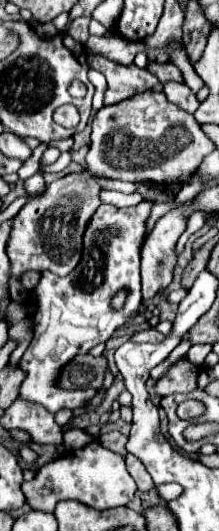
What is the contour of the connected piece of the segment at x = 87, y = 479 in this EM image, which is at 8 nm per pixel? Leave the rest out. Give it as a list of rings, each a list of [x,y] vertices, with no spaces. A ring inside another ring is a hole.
[[[93,441],[83,449],[71,451],[43,465],[33,481],[23,483],[23,493],[31,509],[45,511],[45,513],[53,513],[55,505],[63,499],[75,499],[87,507],[103,511],[111,507],[127,505],[133,499],[135,491],[137,491],[137,485],[131,479],[129,471],[125,469],[123,455],[117,455],[105,449],[99,441]]]

